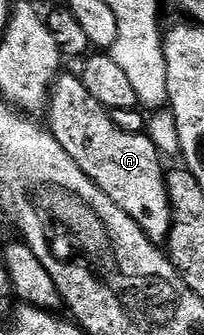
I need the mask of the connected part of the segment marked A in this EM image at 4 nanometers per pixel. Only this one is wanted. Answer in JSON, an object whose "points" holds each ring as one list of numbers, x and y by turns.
{"points":[[59,74,50,87,50,102,48,104,48,130,54,134,56,141,80,165,80,169,97,185,156,245,162,245,169,240,170,226,172,225,172,213,170,212,170,198,166,188,167,172,162,171,162,159,158,156,158,147,149,139,149,134,133,135,124,133,124,129,116,129,110,120,110,111,88,89,84,89,81,78,77,74]]}

